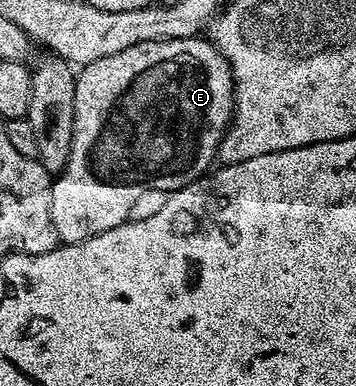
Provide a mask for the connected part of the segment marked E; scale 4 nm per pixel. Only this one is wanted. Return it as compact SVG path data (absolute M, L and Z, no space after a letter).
M203 36L187 37L186 39L166 39L138 43L134 47L126 47L126 51L117 51L115 55L106 55L106 59L94 59L94 63L83 66L76 73L74 87L74 131L70 139L70 155L66 159L66 167L55 174L52 182L52 222L61 242L66 245L77 245L79 241L90 239L94 235L102 235L122 222L128 220L130 206L140 198L145 191L166 191L171 193L186 187L191 181L205 176L213 168L212 160L218 157L220 141L232 123L232 107L234 90L232 88L232 68L211 41Z

